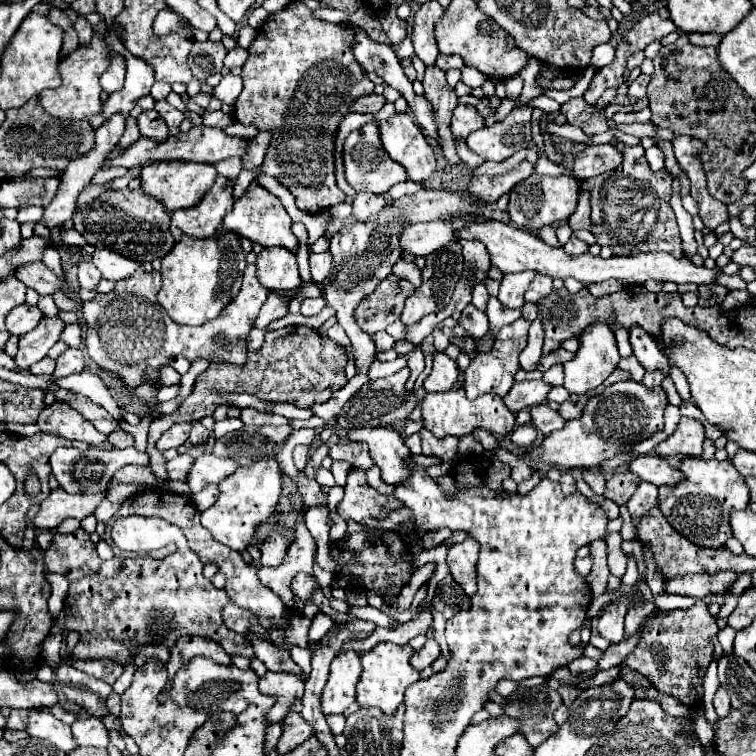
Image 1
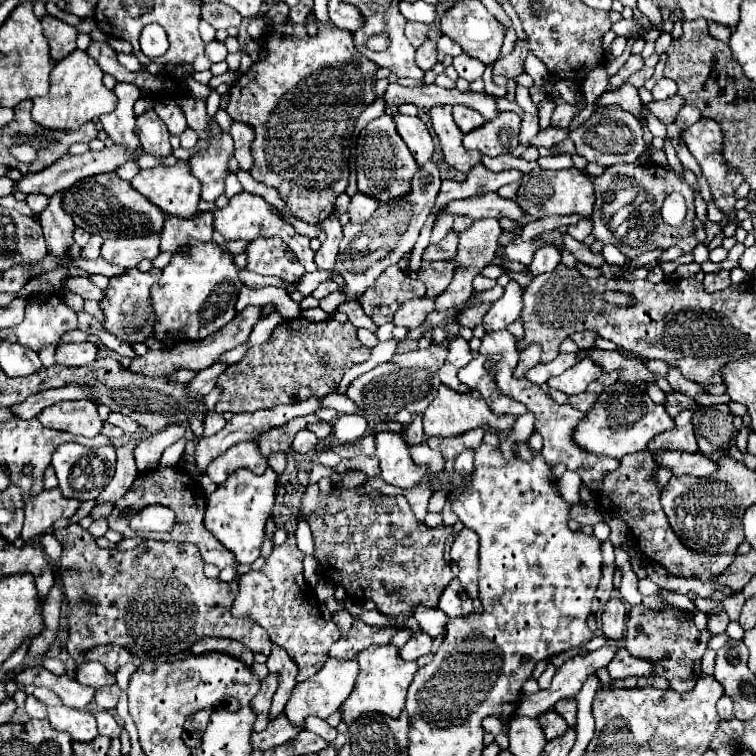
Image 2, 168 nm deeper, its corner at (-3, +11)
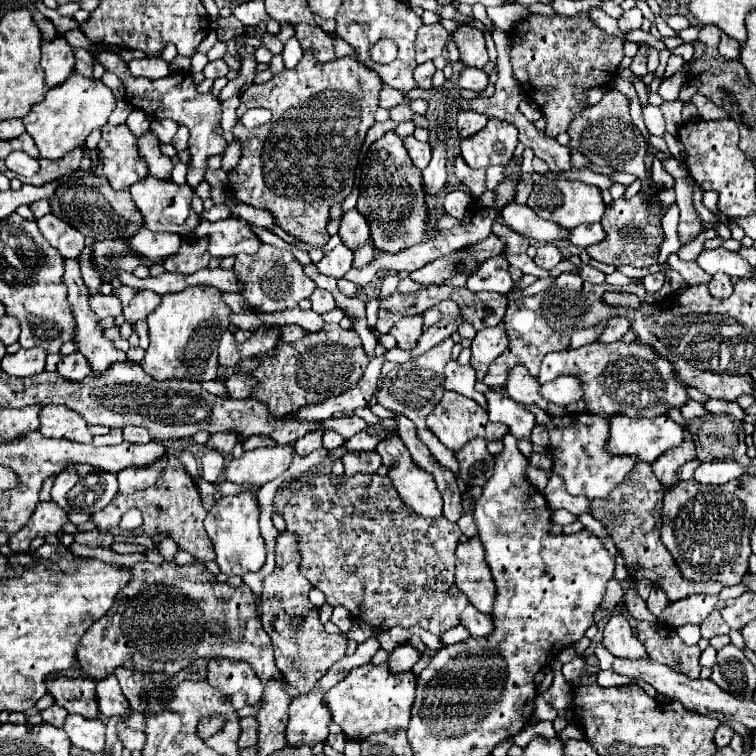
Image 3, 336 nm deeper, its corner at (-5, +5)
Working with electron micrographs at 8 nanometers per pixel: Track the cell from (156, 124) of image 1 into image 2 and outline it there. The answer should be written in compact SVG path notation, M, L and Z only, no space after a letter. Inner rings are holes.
M153 108L145 110L137 116L137 134L141 140L141 146L153 154L153 156L169 156L171 144L169 144L169 130L165 128L165 122L155 114Z

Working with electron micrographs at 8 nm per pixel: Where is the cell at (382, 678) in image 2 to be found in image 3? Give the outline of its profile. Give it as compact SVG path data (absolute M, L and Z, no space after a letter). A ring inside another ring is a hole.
M367 664L355 668L347 678L343 678L343 682L333 686L323 696L323 702L329 708L333 722L341 726L343 734L349 740L357 742L379 732L395 734L397 730L407 730L413 700L415 700L415 674L413 672L391 674L387 664L381 666Z

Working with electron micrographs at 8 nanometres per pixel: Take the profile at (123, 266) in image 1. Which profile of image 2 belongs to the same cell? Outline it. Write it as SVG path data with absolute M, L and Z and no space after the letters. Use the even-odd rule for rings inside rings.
M159 234L145 238L115 238L105 240L101 246L101 258L121 268L135 268L141 260L153 260L159 254Z

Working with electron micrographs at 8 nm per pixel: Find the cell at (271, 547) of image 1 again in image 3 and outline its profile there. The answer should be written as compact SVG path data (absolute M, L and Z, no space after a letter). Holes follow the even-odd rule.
M279 532L275 540L277 566L263 582L263 630L271 636L275 648L275 664L287 678L287 682L301 694L313 690L315 682L327 674L327 670L345 656L347 638L343 634L327 634L321 620L319 608L309 602L309 588L313 588L307 578L299 572L299 550L295 534Z

